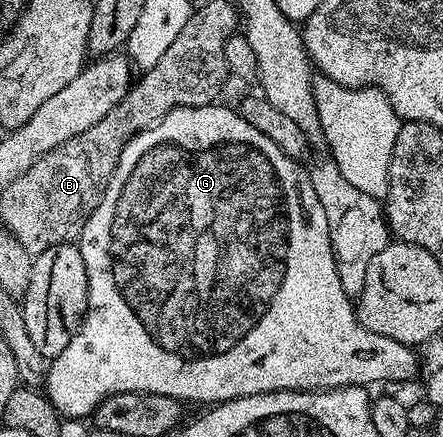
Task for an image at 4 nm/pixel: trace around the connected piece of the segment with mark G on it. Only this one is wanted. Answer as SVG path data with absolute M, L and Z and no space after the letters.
M217 102L209 103L203 107L174 107L159 123L144 129L139 135L133 135L124 145L120 153L120 161L100 197L100 205L88 217L80 236L80 250L84 257L84 269L88 273L88 305L86 315L82 318L82 326L77 333L68 341L68 349L60 353L56 358L49 360L44 378L44 394L55 407L59 415L68 419L86 419L93 416L94 411L108 397L116 393L125 391L147 391L148 393L160 393L179 401L186 399L214 399L215 404L226 403L229 399L239 399L249 395L259 395L269 391L331 391L334 387L364 387L369 388L370 383L402 383L405 379L410 379L418 371L418 351L406 346L400 341L392 341L392 337L380 337L368 329L358 319L358 313L351 296L344 293L344 285L340 285L340 277L336 273L334 254L332 253L332 241L328 233L328 217L324 217L324 205L320 205L320 197L316 197L316 189L312 185L307 168L290 156L286 156L280 145L272 141L271 137L266 137L264 133L238 114L233 106L218 107Z

